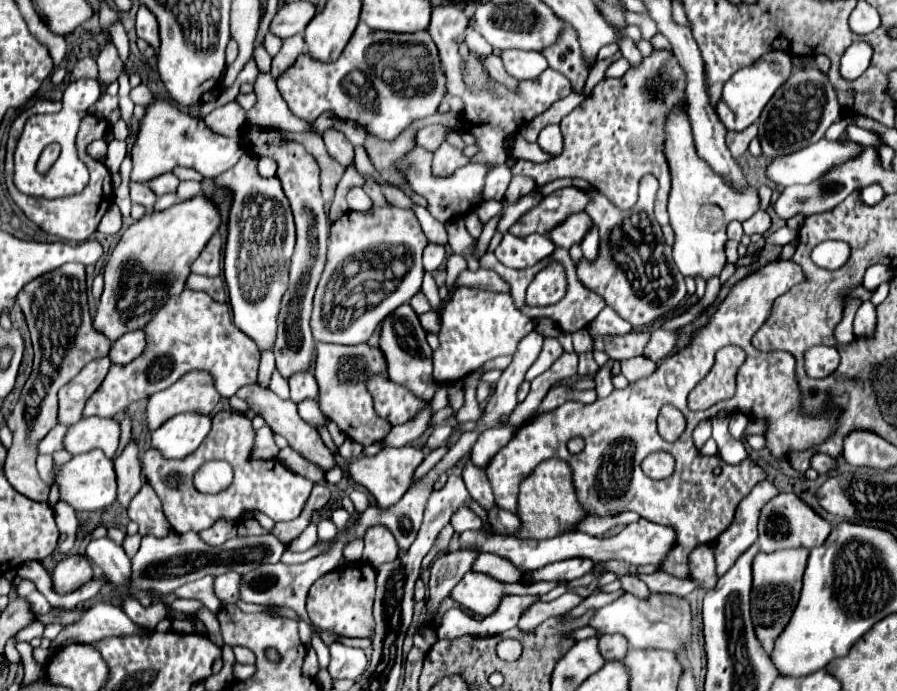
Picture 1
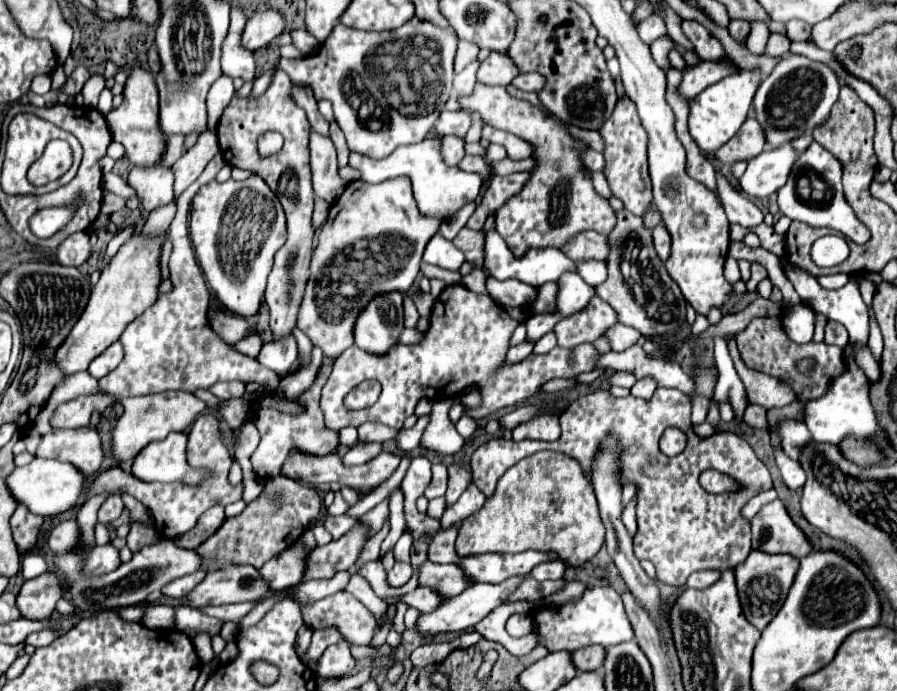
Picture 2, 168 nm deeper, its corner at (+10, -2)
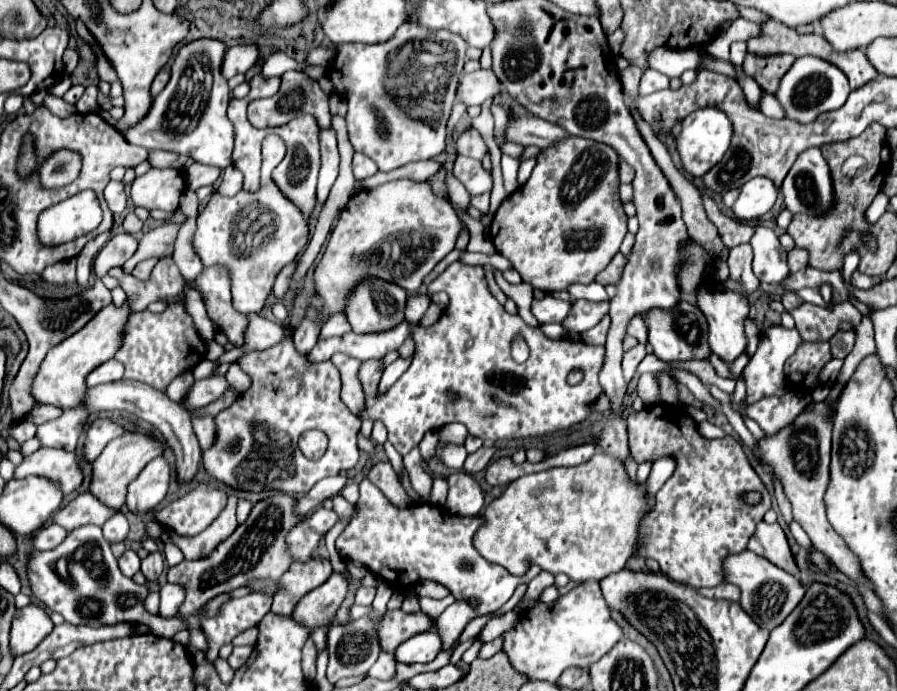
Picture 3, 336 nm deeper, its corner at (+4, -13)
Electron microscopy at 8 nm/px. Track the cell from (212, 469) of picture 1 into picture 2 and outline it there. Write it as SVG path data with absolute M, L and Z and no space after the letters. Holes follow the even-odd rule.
M172 432L166 440L148 444L132 464L132 476L142 480L142 482L186 482L186 484L196 484L202 478L202 472L194 472L186 464L186 440L188 436L182 432Z

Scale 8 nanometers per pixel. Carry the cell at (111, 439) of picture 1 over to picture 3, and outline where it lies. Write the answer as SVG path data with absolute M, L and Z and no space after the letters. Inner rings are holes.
M40 447L36 453L28 455L20 467L16 467L14 477L22 479L28 475L40 475L56 479L62 485L62 491L68 495L76 491L84 481L82 461L76 451L64 451L56 447Z

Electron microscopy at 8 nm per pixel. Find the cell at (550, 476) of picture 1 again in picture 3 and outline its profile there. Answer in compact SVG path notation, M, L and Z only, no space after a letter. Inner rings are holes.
M596 453L590 461L582 463L582 465L576 465L576 467L556 467L556 469L546 469L546 471L538 471L538 473L530 473L530 475L524 475L524 477L518 477L514 479L502 493L500 497L496 497L484 511L482 511L482 519L484 523L478 527L476 535L474 535L474 549L484 555L484 559L488 559L490 563L498 563L502 567L506 567L512 575L524 575L528 571L530 565L538 565L542 571L548 571L552 575L558 575L558 573L564 573L568 575L574 583L584 583L584 581L590 581L590 579L596 579L596 581L602 581L606 575L610 573L616 573L616 571L622 571L628 557L636 551L638 547L638 525L640 525L640 519L652 509L652 501L644 495L642 487L632 483L626 469L620 465L620 461L616 461L614 457L610 455L604 455L604 453Z

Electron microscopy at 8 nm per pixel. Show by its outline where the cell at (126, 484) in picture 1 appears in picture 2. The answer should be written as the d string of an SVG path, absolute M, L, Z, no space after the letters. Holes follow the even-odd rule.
M112 496L112 498L108 498L100 506L100 510L98 510L98 522L100 524L110 524L110 522L114 522L122 514L122 510L124 510L122 498L120 496Z

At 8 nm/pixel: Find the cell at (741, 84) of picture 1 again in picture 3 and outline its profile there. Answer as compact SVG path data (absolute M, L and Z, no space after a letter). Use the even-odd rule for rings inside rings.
M704 107L704 109L698 109L698 111L690 113L684 119L684 129L682 129L682 133L676 141L684 169L692 177L702 177L704 173L708 173L728 151L730 141L732 141L732 133L734 133L732 121L718 107Z

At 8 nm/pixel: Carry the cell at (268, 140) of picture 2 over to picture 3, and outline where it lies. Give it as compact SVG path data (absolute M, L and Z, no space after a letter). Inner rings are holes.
M270 133L262 143L258 191L240 191L234 197L214 193L198 215L194 249L204 267L224 265L228 271L232 271L232 305L240 313L260 313L264 309L276 275L304 249L308 241L306 217L288 199L284 199L270 177L284 155L284 141Z

